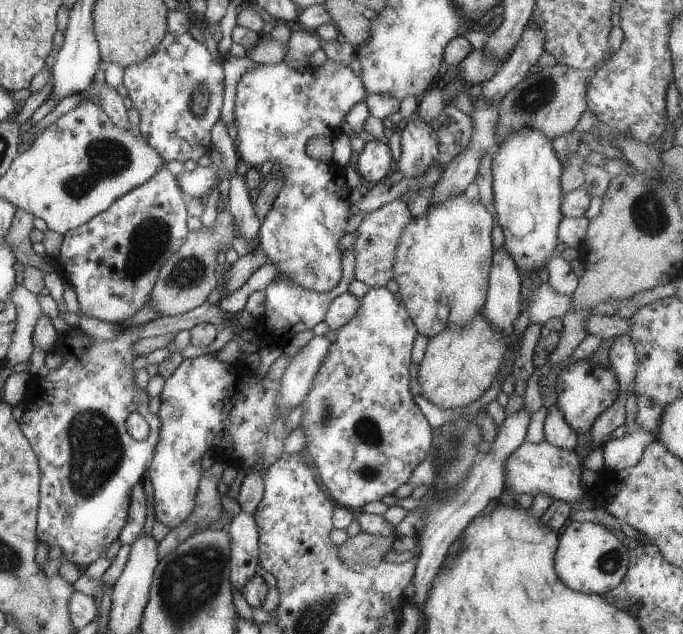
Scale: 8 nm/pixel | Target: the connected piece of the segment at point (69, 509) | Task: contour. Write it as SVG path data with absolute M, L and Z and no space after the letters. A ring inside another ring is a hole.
M147 299L131 318L120 322L123 330L113 340L93 340L82 333L74 338L69 336L70 340L65 340L63 344L72 342L71 352L62 356L61 364L49 369L45 376L30 377L30 381L37 386L35 390L31 388L31 392L37 396L32 398L25 394L22 399L25 411L17 424L35 453L39 466L37 540L49 548L60 549L67 562L84 569L103 556L107 548L118 539L119 531L125 526L131 487L140 481L159 440L159 417L147 409L146 390L137 390L133 386L136 370L131 368L131 362L135 359L131 346L138 336L129 332L129 328L141 326L159 316L155 310L151 310ZM131 412L137 412L145 418L150 430L145 440L134 440L127 433L125 418Z

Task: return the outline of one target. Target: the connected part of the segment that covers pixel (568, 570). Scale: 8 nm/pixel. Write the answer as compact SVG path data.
M571 521L559 536L553 556L553 570L569 590L604 595L623 580L629 564L629 547L623 546L613 532L599 523Z

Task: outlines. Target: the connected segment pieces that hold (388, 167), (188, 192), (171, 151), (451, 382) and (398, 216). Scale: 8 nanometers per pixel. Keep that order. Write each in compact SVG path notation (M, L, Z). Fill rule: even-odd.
M377 139L364 144L357 161L360 179L379 182L394 175L393 158L387 145Z
M198 166L191 171L182 171L176 175L176 183L186 198L203 199L219 183L216 168Z
M169 10L165 21L167 32L155 46L155 52L145 60L127 66L122 74L126 96L131 100L132 108L139 113L140 121L136 130L165 164L170 160L183 163L189 158L197 161L208 153L209 130L218 120L223 100L222 63L213 60L205 44L191 37L188 31L191 24L193 22L185 12ZM201 88L210 90L209 107L201 115L196 115L191 112L191 96Z
M482 313L475 314L463 328L447 327L437 336L428 337L416 380L421 387L420 395L433 406L443 410L464 407L477 400L495 380L509 341L501 334L495 334L481 316Z
M399 200L388 202L371 212L366 212L359 226L355 228L355 240L351 244L351 252L355 254L353 274L355 279L366 284L368 287L384 287L387 281L392 279L391 262L395 256L398 234L401 234L403 226L411 218L407 205Z

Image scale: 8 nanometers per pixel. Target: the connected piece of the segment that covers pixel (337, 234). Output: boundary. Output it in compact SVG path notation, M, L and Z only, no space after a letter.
M326 59L320 66L293 70L287 62L277 64L257 63L255 68L245 71L238 78L235 100L233 100L233 121L237 130L237 142L233 144L237 159L249 166L266 160L279 164L283 186L263 216L258 230L258 247L265 255L265 263L274 264L277 274L289 276L297 286L313 292L331 290L341 278L341 250L338 242L344 234L345 224L351 217L349 212L349 188L345 184L344 170L332 163L313 160L305 154L305 142L313 136L325 136L335 140L342 134L341 122L351 106L363 101L367 95L361 77L353 74L349 66Z

